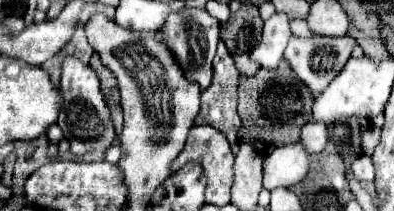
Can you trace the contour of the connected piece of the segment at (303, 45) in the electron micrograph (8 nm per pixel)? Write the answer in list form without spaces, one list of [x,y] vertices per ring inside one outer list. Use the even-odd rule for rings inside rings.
[[[291,36],[289,46],[287,46],[287,56],[285,60],[291,64],[293,72],[297,74],[299,80],[303,80],[311,92],[317,96],[319,92],[323,92],[329,82],[341,72],[341,68],[347,64],[347,60],[351,58],[353,48],[357,46],[357,40],[351,36],[343,36],[343,38],[325,38],[325,36],[313,36],[309,40],[299,38],[299,36]]]

